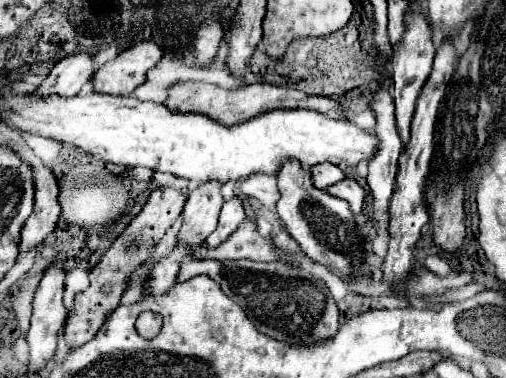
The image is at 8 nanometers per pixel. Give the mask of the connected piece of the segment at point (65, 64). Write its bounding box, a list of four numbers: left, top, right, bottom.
[33,53,93,97]

